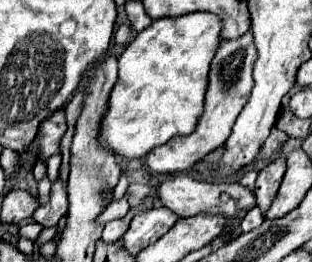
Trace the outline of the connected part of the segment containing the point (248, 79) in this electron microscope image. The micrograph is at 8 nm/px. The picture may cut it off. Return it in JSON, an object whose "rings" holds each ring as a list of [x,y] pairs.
{"rings":[[[250,29],[234,41],[220,43],[220,49],[210,65],[210,85],[206,91],[204,115],[200,117],[196,131],[192,135],[186,135],[186,137],[174,137],[166,145],[152,149],[148,153],[148,161],[146,161],[152,171],[174,173],[174,171],[190,169],[194,163],[202,161],[210,151],[214,151],[226,143],[226,139],[232,133],[232,125],[234,125],[238,113],[242,111],[244,103],[248,101],[250,89],[254,87],[254,79],[252,79],[254,57],[258,57],[258,55],[254,49],[254,37],[252,37]]]}

